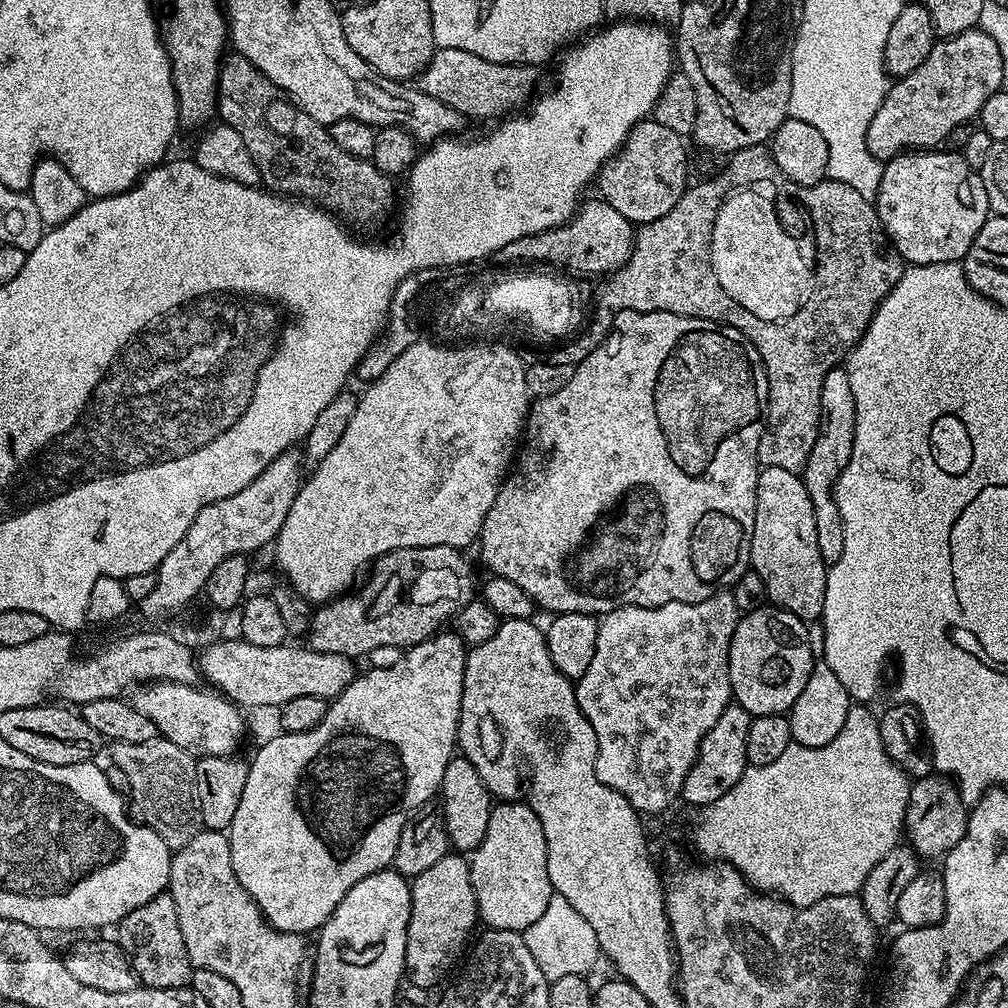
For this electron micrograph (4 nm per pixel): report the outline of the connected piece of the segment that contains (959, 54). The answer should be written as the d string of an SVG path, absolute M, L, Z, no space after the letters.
M980 27L937 39L926 62L889 87L882 106L870 118L866 146L876 160L887 162L909 150L932 150L947 141L954 126L979 117L986 98L1005 87L998 42Z

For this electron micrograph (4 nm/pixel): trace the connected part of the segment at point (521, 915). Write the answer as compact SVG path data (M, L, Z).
M500 802L495 805L490 814L490 823L486 826L486 838L482 838L482 842L477 846L476 851L470 856L470 882L474 886L474 898L476 899L476 911L479 919L488 923L487 927L492 930L510 930L523 934L530 926L534 926L534 922L538 922L538 918L542 918L543 911L546 906L550 906L550 898L553 896L552 883L550 882L550 874L546 870L546 858L548 851L546 850L546 834L542 834L542 822L538 822L538 814L534 814L534 810L527 802Z

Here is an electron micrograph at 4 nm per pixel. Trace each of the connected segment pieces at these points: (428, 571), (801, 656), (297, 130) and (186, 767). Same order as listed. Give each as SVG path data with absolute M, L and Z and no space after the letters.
M446 546L429 548L398 548L388 552L371 565L367 573L368 581L359 585L360 592L336 597L335 600L321 604L313 611L312 625L306 639L315 652L329 652L339 656L357 658L368 656L375 648L396 648L407 650L418 642L429 640L453 619L454 606L467 602L477 595L478 580L472 577L472 568L463 560L459 551Z
M765 606L753 612L743 613L736 624L734 638L730 642L728 659L728 677L735 703L742 705L754 718L787 713L794 706L798 694L802 694L806 678L810 678L814 663L812 655L814 649L808 641L805 621L798 619L794 614L775 606Z
M239 54L229 55L226 63L221 67L220 90L216 95L216 107L218 109L219 119L223 121L223 123L229 124L234 130L238 130L242 142L246 142L246 150L250 150L250 158L254 158L254 166L258 166L260 178L265 189L282 196L302 200L309 204L315 204L317 208L323 208L325 212L331 212L333 216L339 218L348 226L353 226L352 224L372 224L375 220L384 220L388 216L388 211L390 211L392 207L394 207L393 209L397 207L398 196L396 200L396 192L392 189L392 184L394 184L393 177L383 176L383 174L373 166L371 160L355 160L353 156L346 154L342 150L342 146L338 146L338 142L334 142L334 138L330 138L330 134L325 125L318 123L314 118L310 118L310 114L306 114L297 104L292 103L291 99L285 96L284 91L278 86L274 86L270 82L270 78L266 78L266 74L262 74L262 70L258 70L253 66L245 56Z
M157 738L150 742L113 743L111 763L126 774L130 790L126 793L130 801L130 815L138 824L152 828L168 847L179 850L186 847L204 828L202 810L198 802L198 778L196 760L182 746Z

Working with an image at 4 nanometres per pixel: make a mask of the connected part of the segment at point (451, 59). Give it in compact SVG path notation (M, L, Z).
M448 47L436 50L417 77L416 84L428 97L436 98L451 109L458 110L465 119L498 120L529 103L534 94L532 90L538 80L538 72L535 65L487 62L478 54Z

